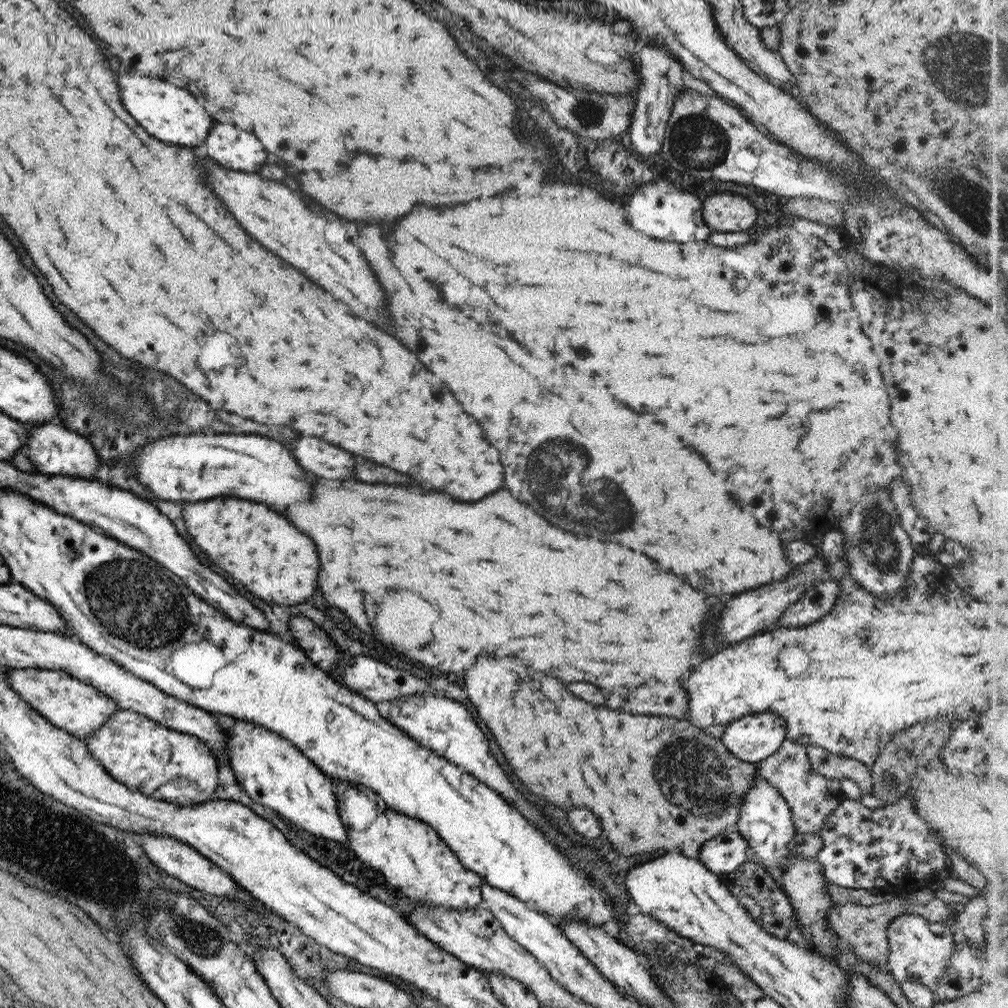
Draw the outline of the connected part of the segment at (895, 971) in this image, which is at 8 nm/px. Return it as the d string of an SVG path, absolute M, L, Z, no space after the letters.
M918 914L896 916L886 926L888 959L886 969L897 983L920 982L932 993L938 978L947 970L949 957L953 952L955 934L949 923L933 922Z

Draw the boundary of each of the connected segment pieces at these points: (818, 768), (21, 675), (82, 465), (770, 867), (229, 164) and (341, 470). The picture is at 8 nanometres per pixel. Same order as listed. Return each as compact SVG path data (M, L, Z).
M805 746L805 753L813 771L828 779L848 778L855 781L863 793L869 793L872 778L868 766L855 759L829 754L819 746Z
M2 668L9 688L29 704L33 712L47 719L53 726L83 741L95 732L115 711L119 710L109 696L101 694L87 684L75 680L63 671L35 668Z
M59 422L27 426L25 450L28 450L28 460L39 473L47 475L69 476L77 479L95 480L93 475L101 468L101 459L95 449L79 434L73 434L63 428Z
M755 763L755 774L752 785L744 792L739 807L739 822L735 830L747 841L749 847L761 860L765 872L774 880L780 888L780 874L782 864L789 854L791 839L796 833L793 829L793 821L784 798L775 787L765 782L757 773L759 763Z
M215 124L205 138L205 154L229 170L255 172L263 164L263 146L247 132L229 124Z
M305 436L297 438L291 444L291 454L301 464L303 470L313 472L315 476L329 480L351 480L355 462L353 458L339 450L337 446L329 446L323 440Z

